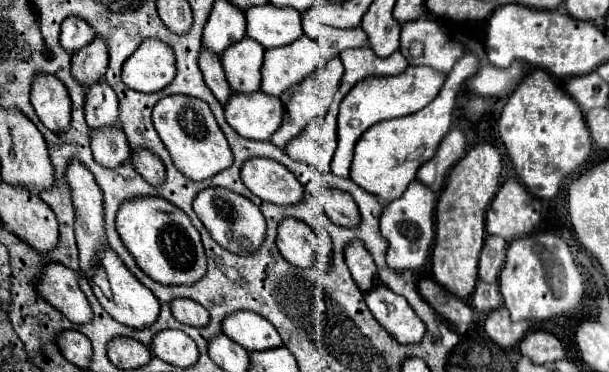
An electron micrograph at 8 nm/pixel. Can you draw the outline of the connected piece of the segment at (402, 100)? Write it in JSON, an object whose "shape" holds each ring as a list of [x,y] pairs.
{"shape":[[[406,68],[400,76],[370,76],[370,80],[360,80],[348,96],[340,102],[340,114],[338,114],[338,148],[332,158],[332,172],[336,176],[348,178],[350,176],[350,164],[354,156],[354,144],[358,138],[374,124],[382,120],[392,120],[400,116],[414,114],[428,106],[436,94],[440,92],[446,76],[442,72],[432,72],[430,68]]]}

